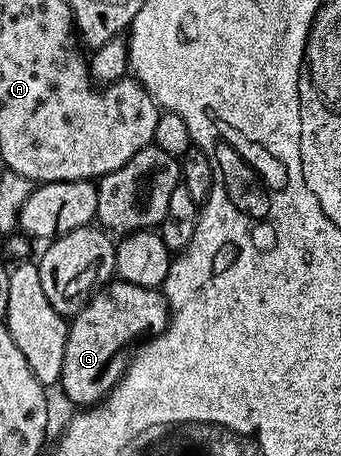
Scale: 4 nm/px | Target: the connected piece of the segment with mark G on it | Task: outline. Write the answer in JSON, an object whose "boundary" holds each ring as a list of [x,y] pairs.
{"boundary":[[[119,279],[101,288],[69,321],[60,381],[63,394],[82,410],[101,404],[126,373],[126,351],[159,336],[170,324],[170,314],[165,291]]]}

